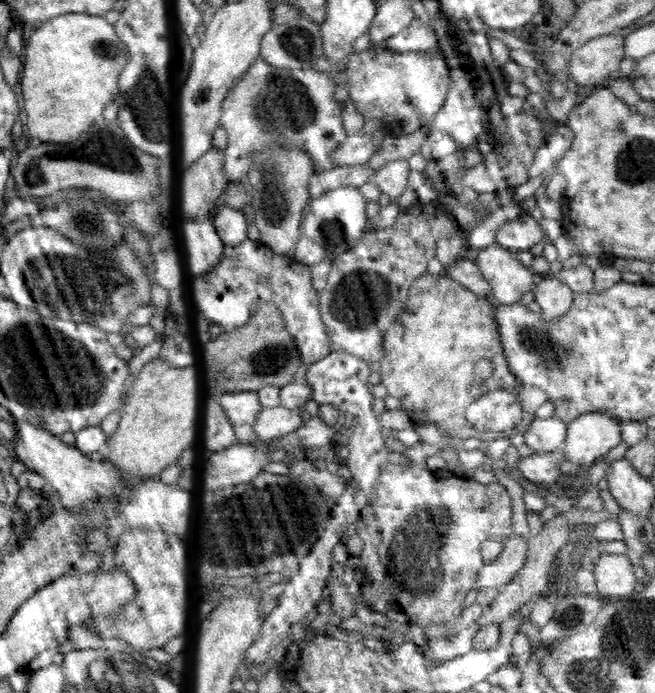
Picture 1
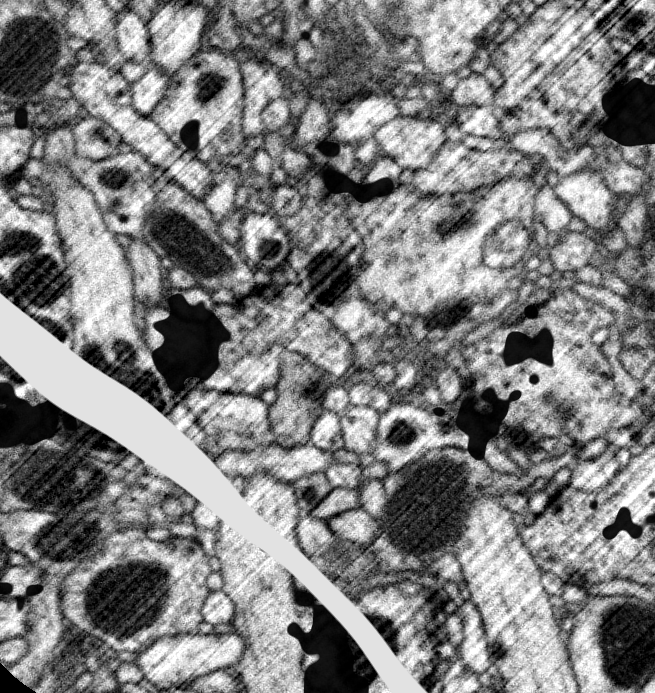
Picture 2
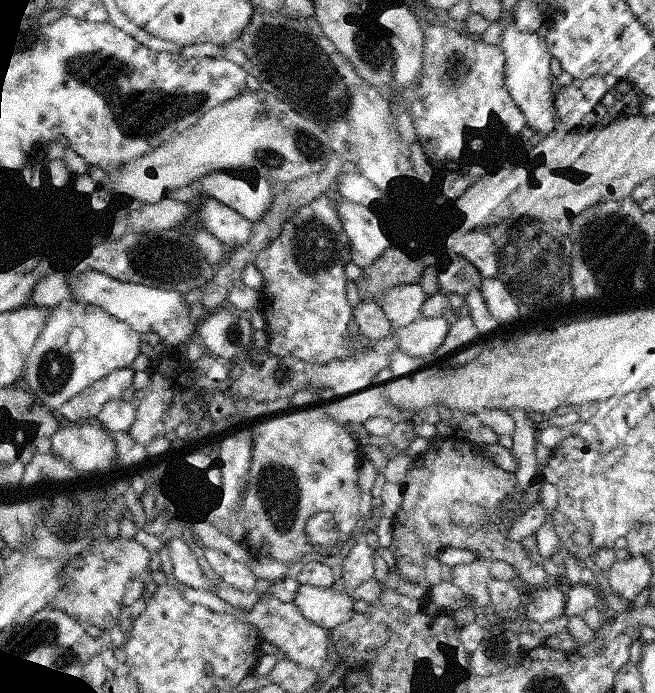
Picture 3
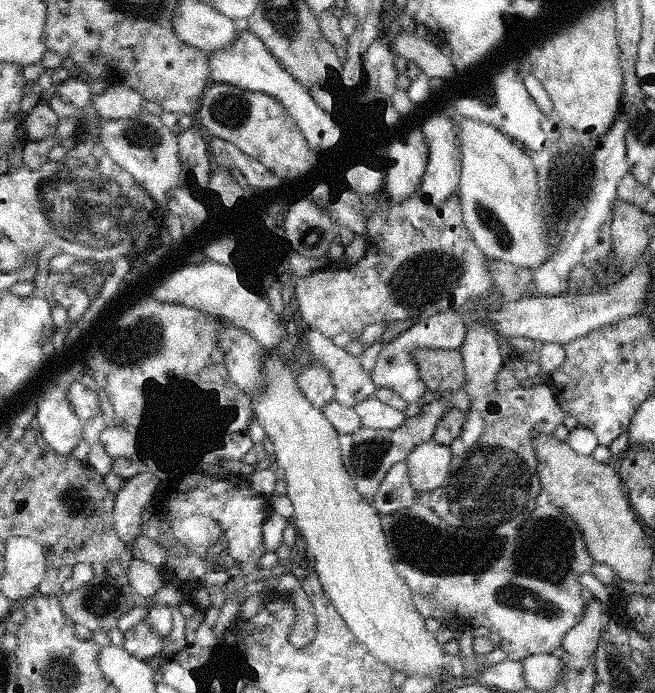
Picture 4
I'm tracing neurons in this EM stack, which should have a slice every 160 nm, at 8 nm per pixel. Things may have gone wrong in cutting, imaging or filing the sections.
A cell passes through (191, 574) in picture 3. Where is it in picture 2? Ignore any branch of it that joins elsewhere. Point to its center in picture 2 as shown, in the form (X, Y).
(474, 90)

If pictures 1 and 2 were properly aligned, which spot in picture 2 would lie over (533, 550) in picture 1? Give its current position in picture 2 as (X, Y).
(631, 308)

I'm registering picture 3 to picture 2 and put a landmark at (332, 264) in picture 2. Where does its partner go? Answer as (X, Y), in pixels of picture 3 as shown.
(268, 390)

